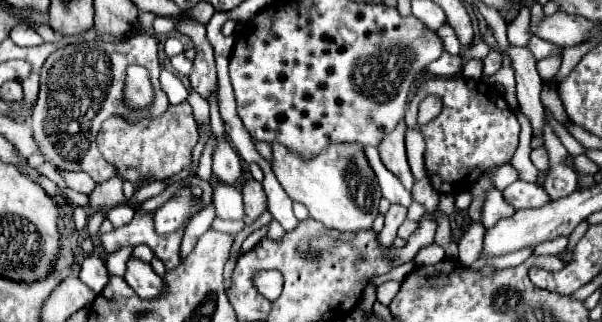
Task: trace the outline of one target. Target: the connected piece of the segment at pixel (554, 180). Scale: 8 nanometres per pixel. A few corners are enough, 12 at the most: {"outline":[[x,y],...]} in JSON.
{"outline":[[545,125],[549,171],[543,189],[551,199],[577,189],[567,149]]}

